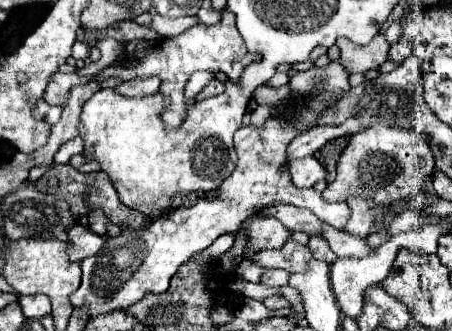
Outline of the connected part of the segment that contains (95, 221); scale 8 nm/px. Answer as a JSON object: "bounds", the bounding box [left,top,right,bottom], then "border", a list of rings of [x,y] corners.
{"bounds":[88,211,106,235],"border":[[[92,211],[92,213],[88,215],[88,225],[90,225],[90,229],[92,229],[94,233],[106,235],[106,217],[104,217],[102,213]]]}

